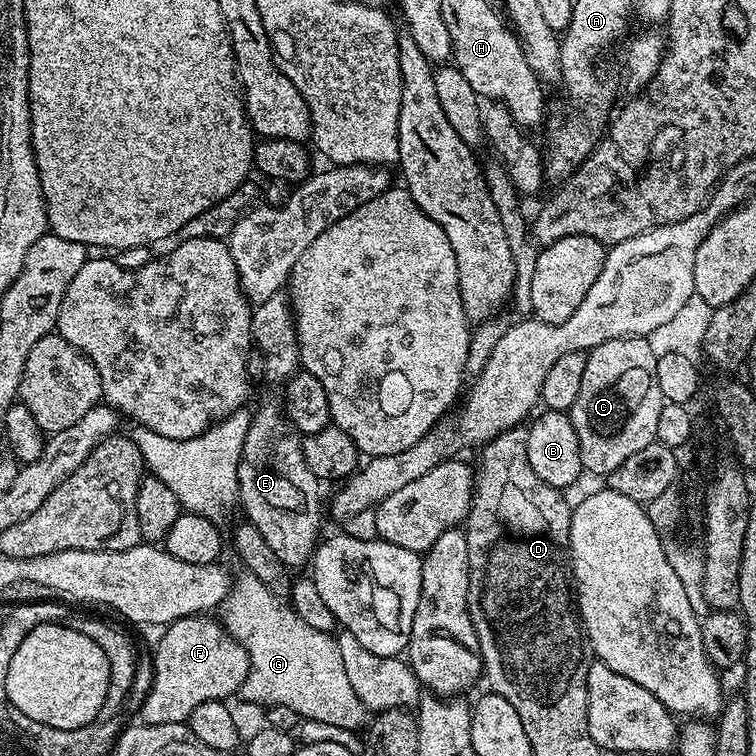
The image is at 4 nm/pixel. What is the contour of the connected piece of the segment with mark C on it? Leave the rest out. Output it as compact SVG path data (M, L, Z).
M623 336L587 353L586 374L578 390L578 402L570 413L585 473L607 478L630 454L638 454L656 440L658 414L665 398L658 390L656 355L642 336Z

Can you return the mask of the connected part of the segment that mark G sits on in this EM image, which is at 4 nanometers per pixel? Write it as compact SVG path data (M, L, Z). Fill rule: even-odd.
M247 570L231 581L228 596L218 607L218 619L226 631L236 639L236 643L248 655L248 673L240 686L239 699L249 700L252 704L263 706L290 706L305 721L317 720L332 728L360 728L366 724L366 709L346 678L345 667L339 654L339 647L329 633L314 630L298 618L295 610L281 597L276 596L254 574Z

